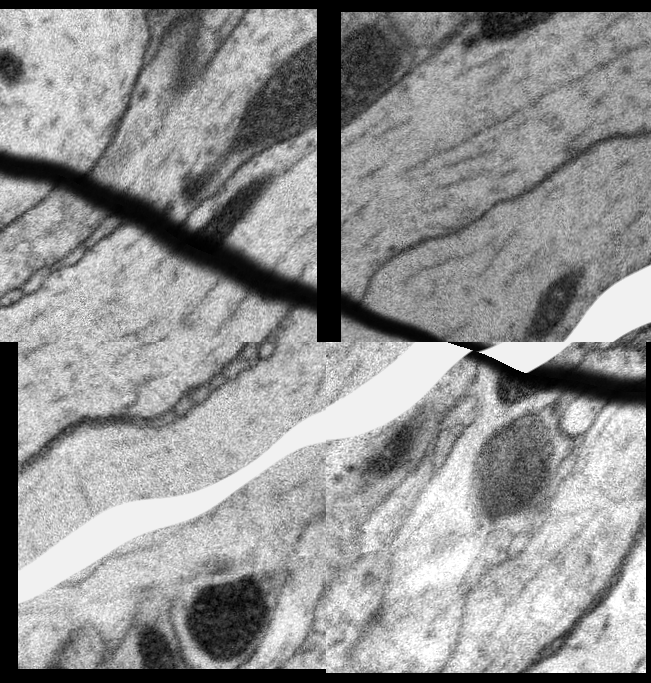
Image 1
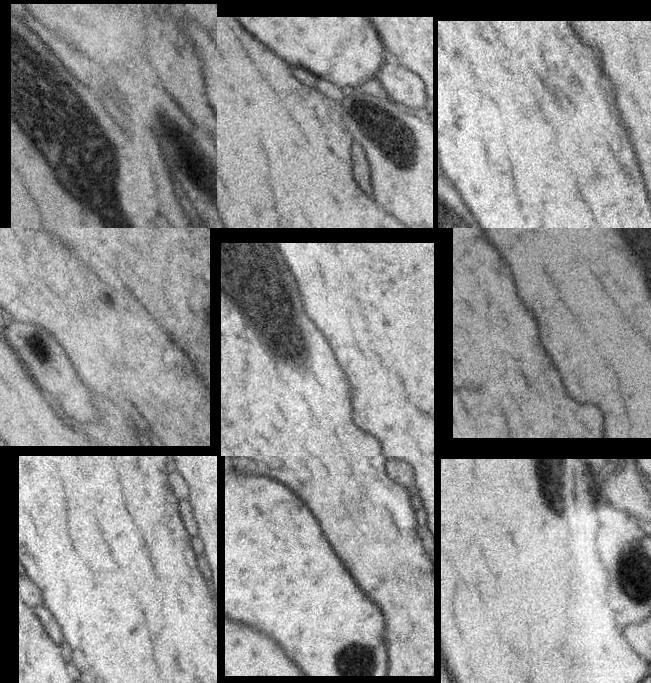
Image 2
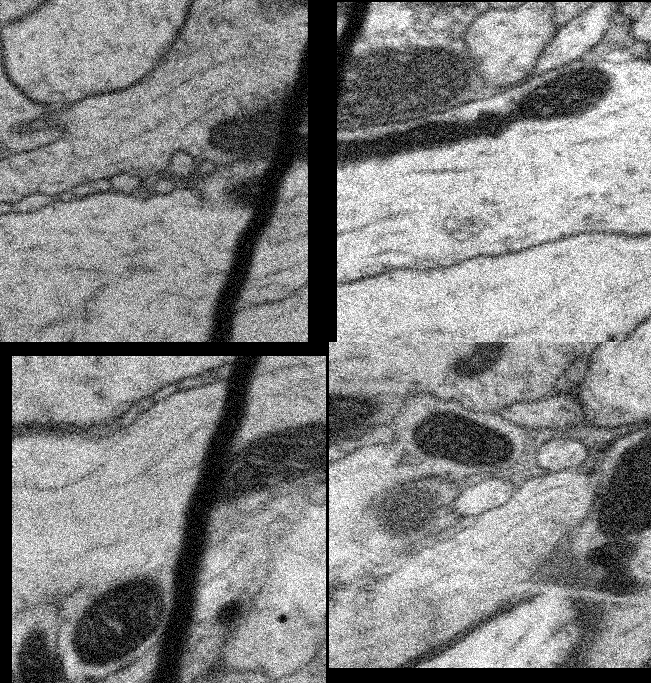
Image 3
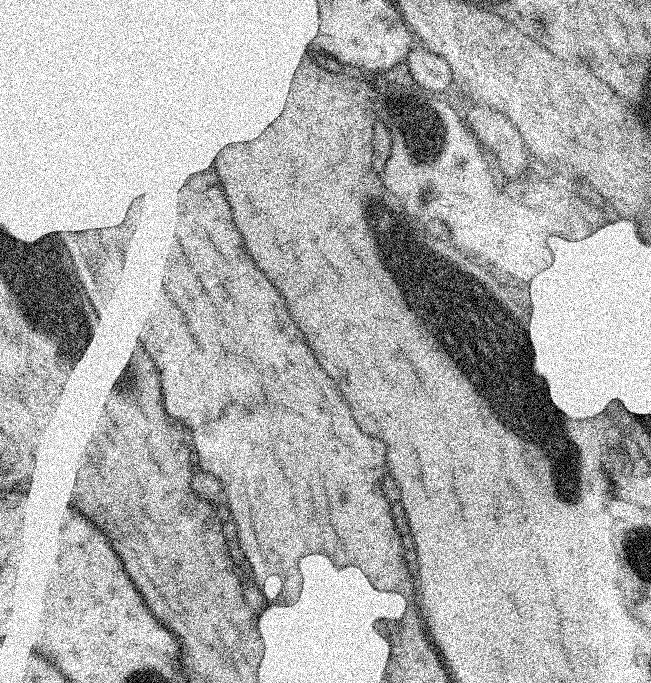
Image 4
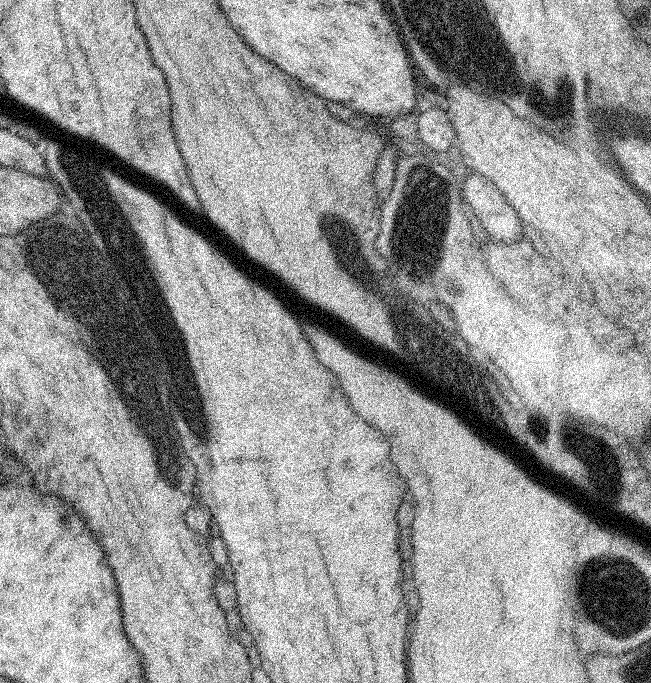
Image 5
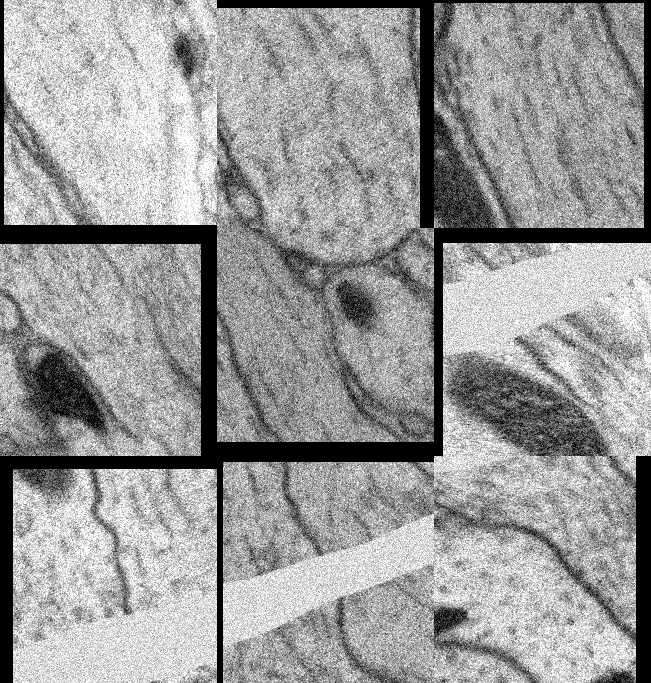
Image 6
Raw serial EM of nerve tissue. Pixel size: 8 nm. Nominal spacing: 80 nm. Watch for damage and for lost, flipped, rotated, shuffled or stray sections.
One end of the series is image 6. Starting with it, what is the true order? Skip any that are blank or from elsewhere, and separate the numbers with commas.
6, 2, 4, 5, 3, 1

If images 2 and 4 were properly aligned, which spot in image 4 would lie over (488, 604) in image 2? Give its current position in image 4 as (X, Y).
(492, 590)

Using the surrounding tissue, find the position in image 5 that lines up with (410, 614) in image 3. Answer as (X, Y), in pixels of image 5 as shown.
(633, 260)

